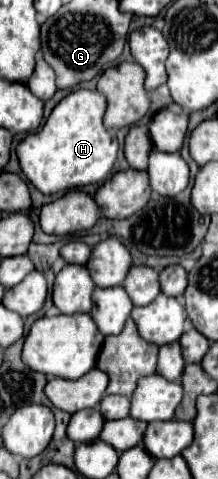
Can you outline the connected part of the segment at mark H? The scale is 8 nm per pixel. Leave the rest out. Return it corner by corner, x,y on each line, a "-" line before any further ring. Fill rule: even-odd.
76,89
68,93
50,113
44,127
26,135
16,147
16,155
26,179
42,193
54,195
74,187
104,181
118,155
118,141
102,125
104,97
96,91

